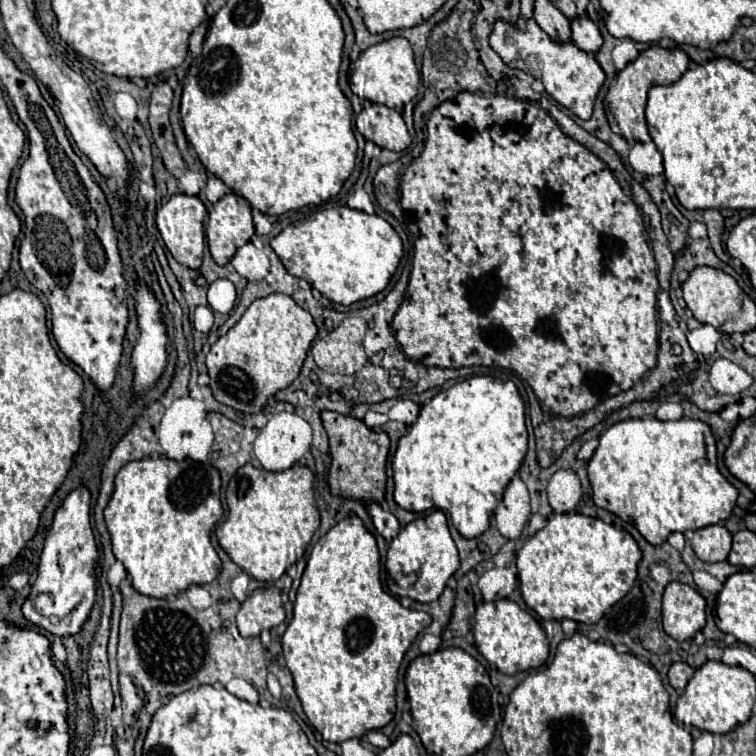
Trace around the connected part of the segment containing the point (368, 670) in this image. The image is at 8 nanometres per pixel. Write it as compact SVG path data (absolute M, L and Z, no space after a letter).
M350 514L346 516L344 520L340 520L336 526L332 526L328 530L326 536L322 536L316 546L312 548L310 552L310 558L306 562L306 568L304 568L304 574L302 574L302 582L300 582L300 588L298 588L298 594L296 594L296 602L294 602L294 616L282 636L282 650L284 650L284 660L286 660L286 666L290 668L292 676L294 676L294 684L296 684L296 692L298 692L298 698L302 702L302 708L310 720L310 724L322 734L324 740L328 742L344 742L348 738L362 738L362 734L370 732L370 730L376 730L376 728L382 728L386 726L392 718L394 718L394 712L396 712L396 674L398 674L398 668L400 668L400 662L406 654L406 650L412 646L412 642L416 640L416 636L432 622L430 614L426 612L420 612L420 610L410 610L410 608L404 608L398 598L394 598L392 594L384 592L382 588L382 582L380 582L380 552L378 552L378 546L376 546L376 538L374 534L364 526L364 522L356 516L356 514Z

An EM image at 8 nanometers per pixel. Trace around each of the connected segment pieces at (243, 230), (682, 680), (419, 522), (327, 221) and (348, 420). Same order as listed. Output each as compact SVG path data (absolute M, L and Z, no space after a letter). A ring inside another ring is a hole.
M234 192L222 196L214 204L206 224L208 248L220 266L228 264L238 246L244 246L254 236L250 204L242 196L232 194Z
M674 662L670 666L670 672L668 672L670 686L676 690L684 690L684 686L692 678L692 674L694 674L694 668L690 668L686 662Z
M434 510L422 518L416 518L400 530L390 542L386 554L388 588L394 596L408 596L418 602L434 602L446 588L448 578L460 568L456 544L450 536L448 522L442 510Z
M348 206L317 210L309 217L286 226L270 240L270 246L288 274L306 280L330 302L344 306L382 292L402 258L400 236L384 218L352 210Z
M322 410L320 412L324 430L328 432L330 438L330 474L328 474L328 484L332 494L344 496L344 498L362 498L366 502L382 502L384 492L386 492L386 458L390 450L390 438L386 432L374 432L368 428L362 420L354 416L346 416L340 412L330 412ZM352 466L362 466L362 476L350 478L350 468Z

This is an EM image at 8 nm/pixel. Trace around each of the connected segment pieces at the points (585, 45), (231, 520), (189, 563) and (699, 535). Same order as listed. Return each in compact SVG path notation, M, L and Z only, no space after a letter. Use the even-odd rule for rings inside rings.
M574 18L572 22L572 42L588 54L596 54L602 46L602 36L598 26L588 18Z
M246 464L230 480L226 502L230 514L216 529L218 544L234 564L260 582L276 582L288 566L303 558L320 526L320 514L314 500L314 474L306 466L268 472Z
M164 456L128 462L114 478L114 494L104 510L104 520L112 538L114 556L132 576L132 586L146 596L166 598L184 592L190 584L208 584L222 568L216 550L210 544L210 532L224 516L220 502L220 472L212 464L194 464L190 460L174 462Z
M714 524L692 532L690 544L700 560L722 562L728 558L728 552L732 546L732 534L724 526Z

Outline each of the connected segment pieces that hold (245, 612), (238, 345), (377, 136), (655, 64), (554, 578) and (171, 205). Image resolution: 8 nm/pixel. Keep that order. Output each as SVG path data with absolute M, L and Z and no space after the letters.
M274 586L256 588L252 596L240 606L236 614L236 626L242 636L260 636L262 630L278 626L286 618L280 590Z
M268 294L256 298L244 316L216 340L206 356L210 388L220 404L232 406L238 412L262 412L266 402L280 390L292 384L300 374L306 352L316 338L318 328L312 316L302 310L286 294Z
M368 104L358 114L356 128L366 140L394 152L406 150L412 140L402 116L382 104Z
M650 46L644 50L634 62L630 62L616 78L616 84L606 94L606 104L610 108L610 114L618 126L620 136L624 136L628 142L650 142L650 134L646 128L646 94L654 84L672 84L680 80L680 76L688 70L690 58L680 48L662 48L662 46Z
M552 514L542 530L538 530L530 540L524 542L524 546L516 554L516 566L518 566L518 578L520 578L520 590L522 598L546 620L562 620L570 618L584 624L598 622L604 612L614 606L618 600L622 600L628 590L634 586L638 578L638 562L642 558L642 552L632 538L630 532L618 530L612 524L602 522L600 518L584 516L584 514Z
M174 194L170 200L156 212L156 226L162 234L162 240L174 260L182 266L188 266L192 270L198 270L204 258L204 216L206 208L200 202L198 196L186 196L186 194Z

